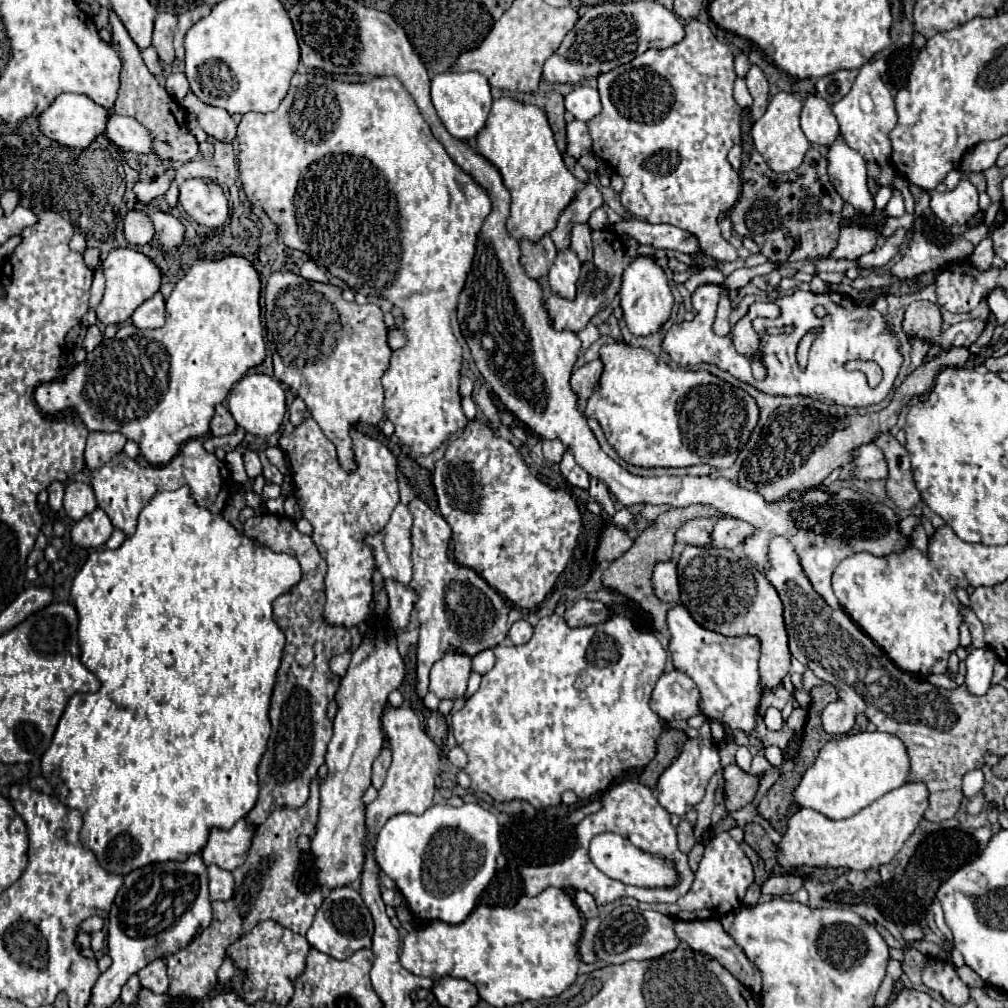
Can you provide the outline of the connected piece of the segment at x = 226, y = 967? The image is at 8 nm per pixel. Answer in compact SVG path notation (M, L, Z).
M224 960L224 964L222 964L220 970L218 970L218 986L216 986L216 992L220 992L220 990L226 986L226 982L232 980L234 972L236 972L234 964L232 964L230 960Z

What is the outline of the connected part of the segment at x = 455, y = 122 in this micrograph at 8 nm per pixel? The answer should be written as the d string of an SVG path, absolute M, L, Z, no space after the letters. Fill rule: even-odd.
M442 72L432 78L432 102L446 130L458 140L470 140L486 126L486 118L492 106L490 84L478 72Z

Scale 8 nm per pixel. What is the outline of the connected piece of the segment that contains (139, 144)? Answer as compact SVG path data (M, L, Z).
M112 114L112 120L108 120L106 124L106 136L122 150L130 150L146 156L154 152L154 142L150 132L130 116Z

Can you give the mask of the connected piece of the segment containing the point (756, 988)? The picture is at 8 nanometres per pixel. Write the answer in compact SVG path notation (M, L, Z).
M678 920L676 926L674 926L674 932L676 936L680 938L680 942L688 944L692 950L698 950L698 952L706 952L710 954L714 960L718 960L738 982L742 982L752 994L760 994L760 970L756 968L756 964L752 964L744 950L732 940L732 936L722 928L722 922L720 920Z

